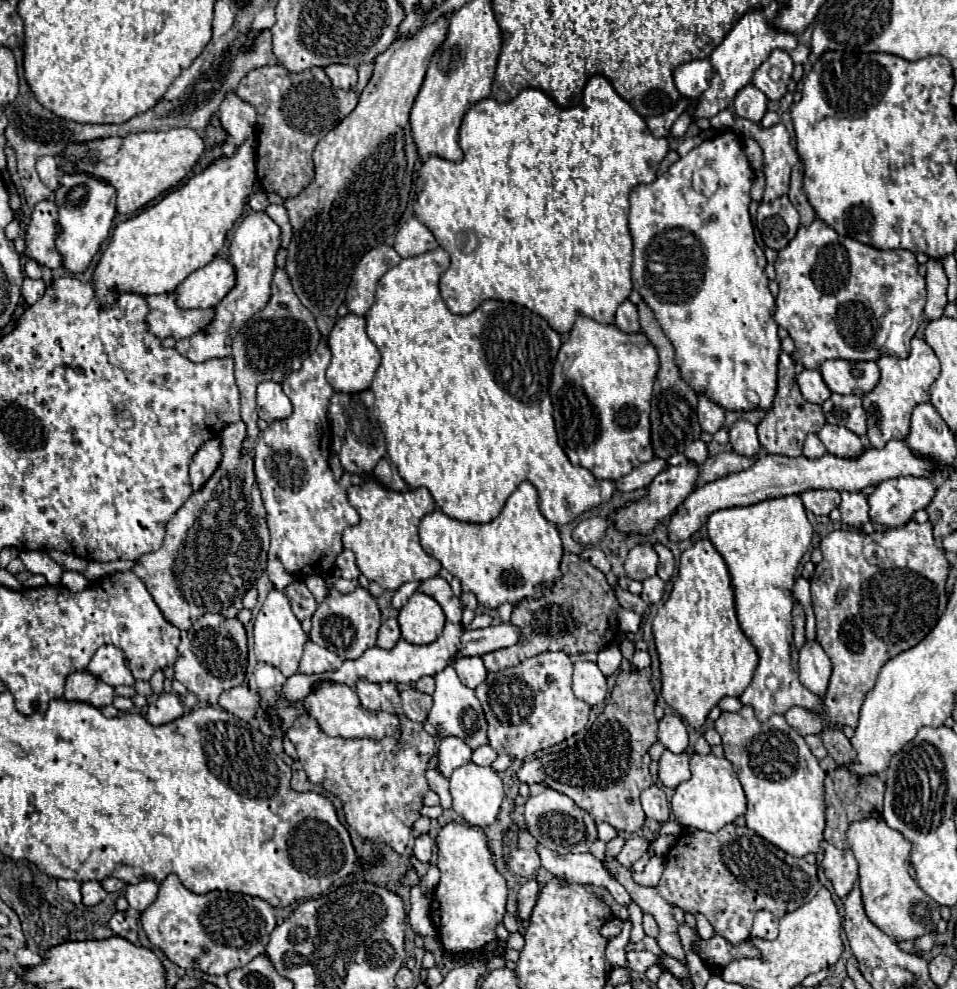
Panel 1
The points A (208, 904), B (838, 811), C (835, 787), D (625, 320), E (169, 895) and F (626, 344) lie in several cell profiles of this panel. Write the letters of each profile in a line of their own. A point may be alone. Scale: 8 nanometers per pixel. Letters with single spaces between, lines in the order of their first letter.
A E
B C
D
F

